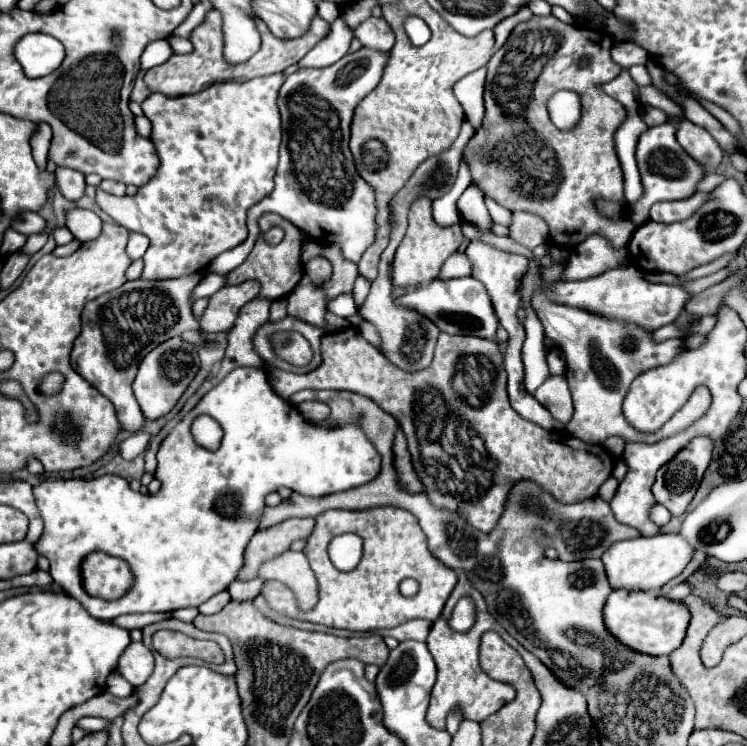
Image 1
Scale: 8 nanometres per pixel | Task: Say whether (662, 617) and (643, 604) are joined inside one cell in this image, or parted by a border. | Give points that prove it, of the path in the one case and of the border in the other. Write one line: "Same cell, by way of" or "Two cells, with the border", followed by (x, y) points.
Same cell, by way of (655, 609)

